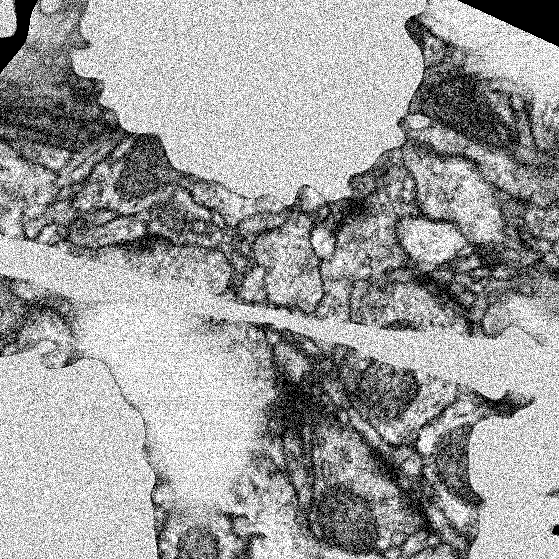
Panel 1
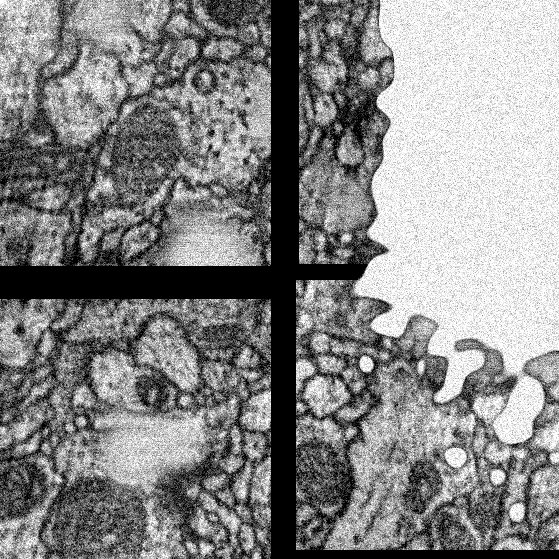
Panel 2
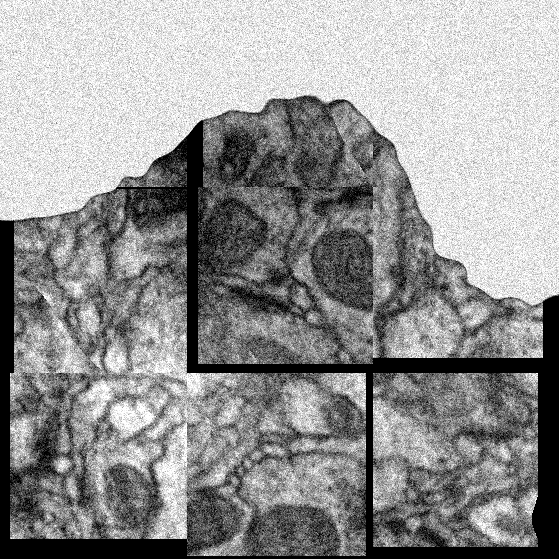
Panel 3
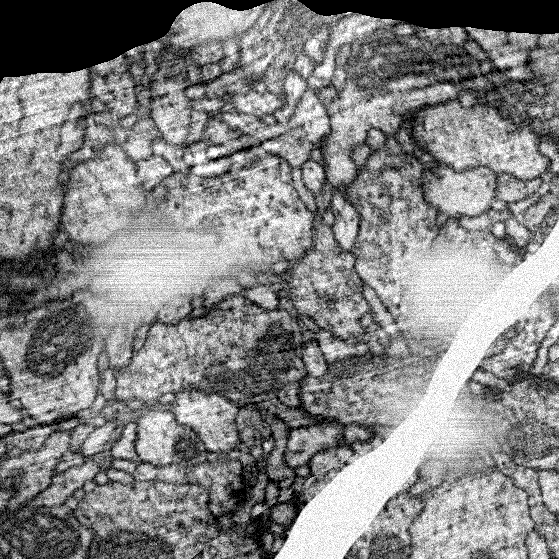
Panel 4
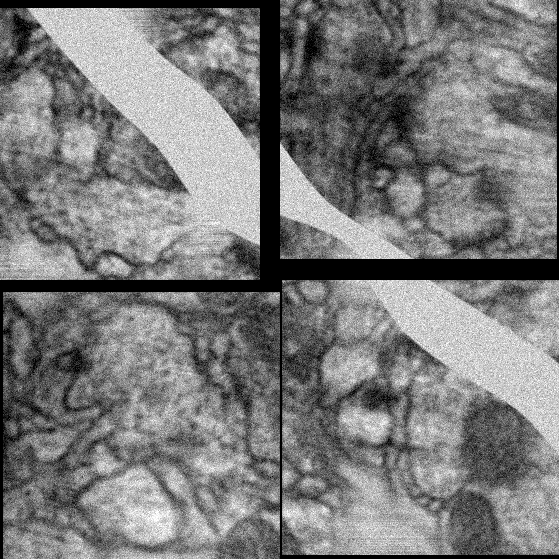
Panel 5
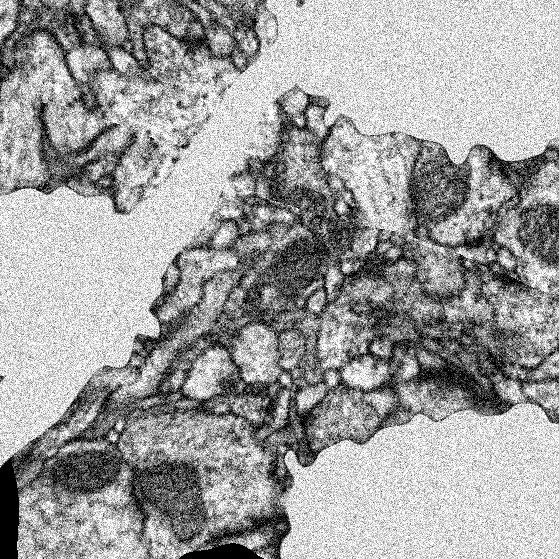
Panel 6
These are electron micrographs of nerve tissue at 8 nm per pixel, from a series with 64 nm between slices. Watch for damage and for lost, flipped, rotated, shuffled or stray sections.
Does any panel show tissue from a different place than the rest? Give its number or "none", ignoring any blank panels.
none

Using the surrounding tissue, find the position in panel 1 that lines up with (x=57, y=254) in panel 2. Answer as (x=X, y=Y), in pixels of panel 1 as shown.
(x=44, y=211)

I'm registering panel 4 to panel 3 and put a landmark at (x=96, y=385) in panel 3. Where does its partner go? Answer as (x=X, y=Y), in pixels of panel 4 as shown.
(x=299, y=436)

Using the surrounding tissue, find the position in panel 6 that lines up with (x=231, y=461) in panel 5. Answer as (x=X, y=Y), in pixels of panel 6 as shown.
(x=127, y=196)

